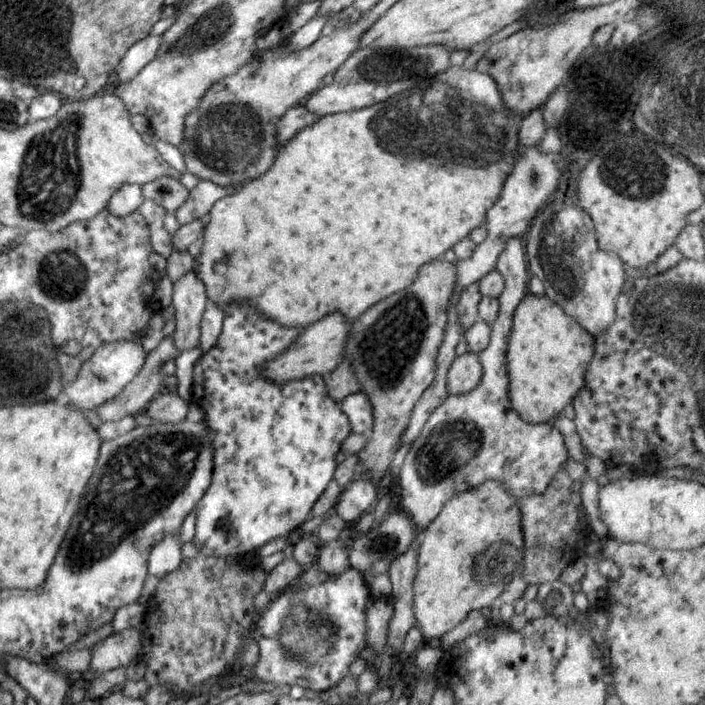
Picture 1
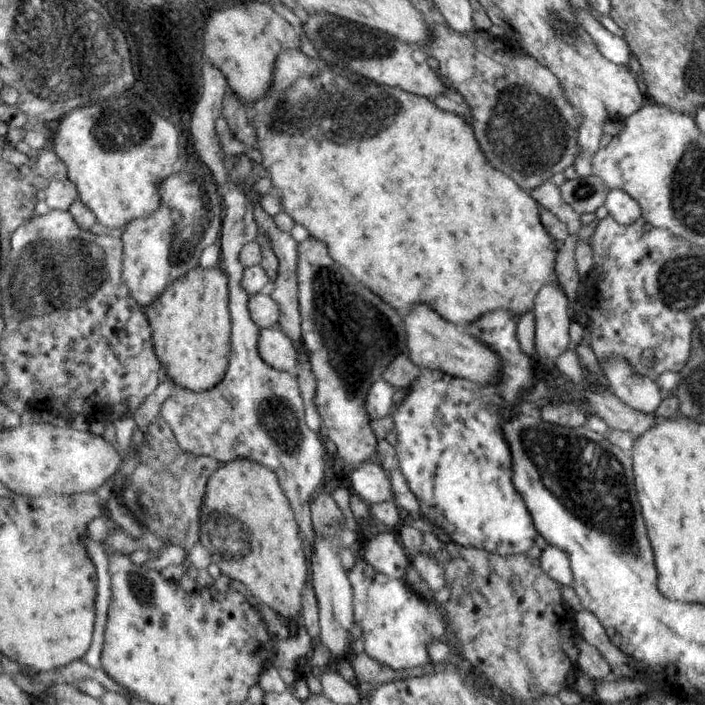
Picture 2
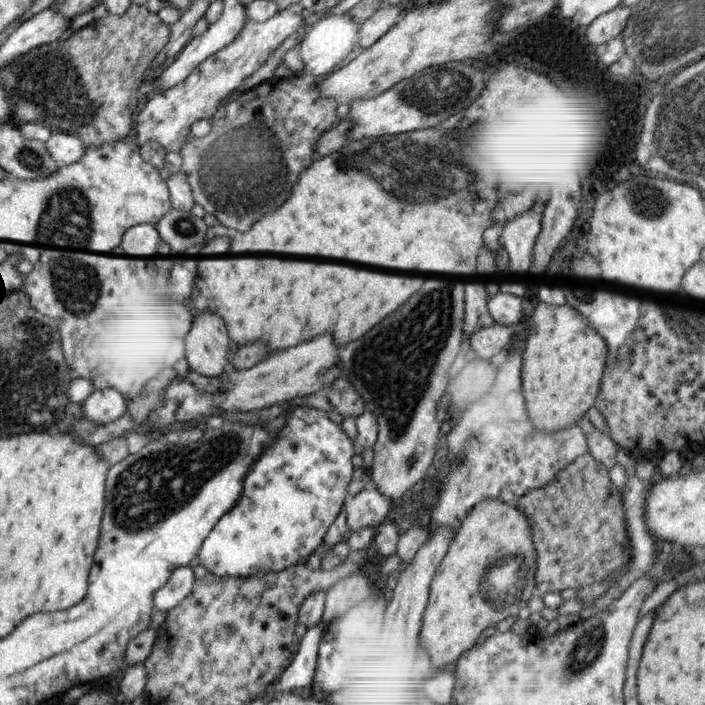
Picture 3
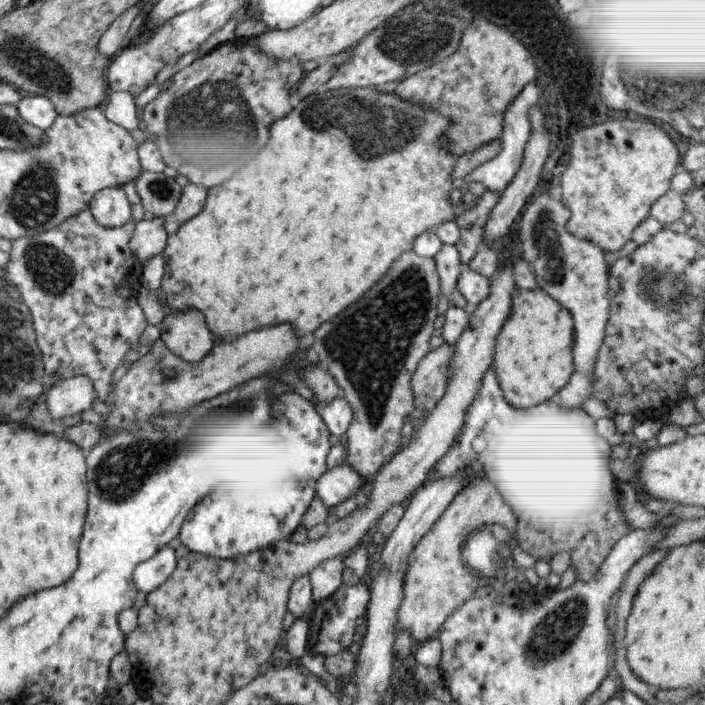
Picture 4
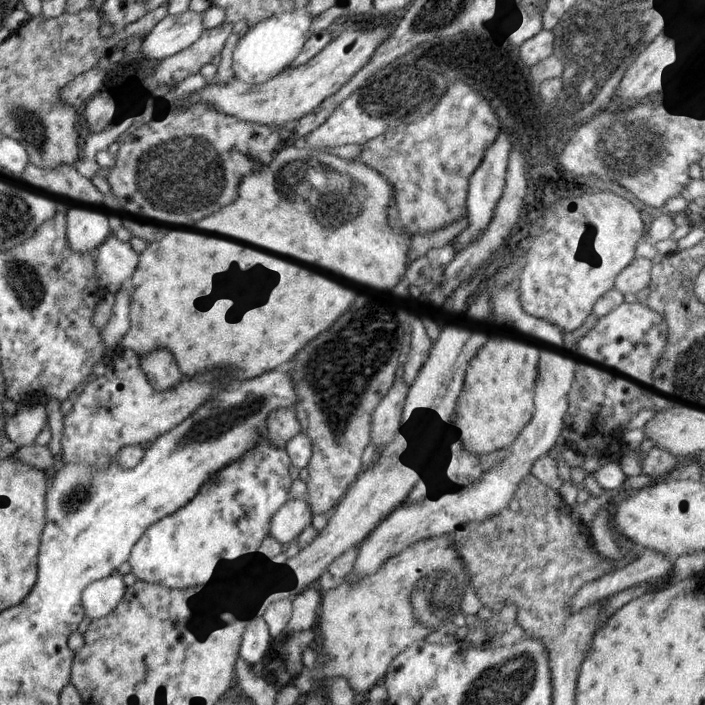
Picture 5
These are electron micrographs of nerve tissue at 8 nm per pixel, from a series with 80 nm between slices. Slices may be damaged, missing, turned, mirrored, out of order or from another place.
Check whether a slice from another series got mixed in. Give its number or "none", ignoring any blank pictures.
none

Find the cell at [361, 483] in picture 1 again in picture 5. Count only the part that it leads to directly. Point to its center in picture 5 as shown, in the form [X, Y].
[295, 516]

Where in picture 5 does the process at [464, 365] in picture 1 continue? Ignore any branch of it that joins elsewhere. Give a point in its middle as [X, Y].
[387, 417]

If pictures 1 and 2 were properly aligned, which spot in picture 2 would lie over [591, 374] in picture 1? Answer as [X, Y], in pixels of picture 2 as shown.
[144, 332]

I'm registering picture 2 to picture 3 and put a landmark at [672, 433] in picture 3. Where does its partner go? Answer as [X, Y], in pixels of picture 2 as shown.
[80, 392]

